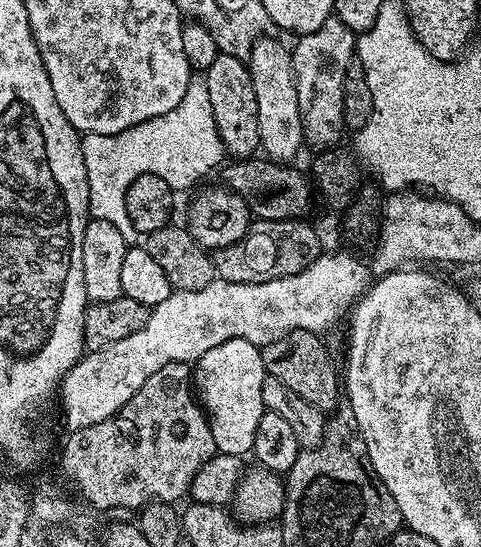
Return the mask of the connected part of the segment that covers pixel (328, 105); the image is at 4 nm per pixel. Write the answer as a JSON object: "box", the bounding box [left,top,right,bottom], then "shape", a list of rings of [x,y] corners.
{"box":[291,17,357,149],"shape":[[[330,17],[309,35],[301,35],[291,48],[292,68],[296,74],[298,109],[302,117],[305,144],[310,148],[332,149],[337,146],[340,131],[345,130],[342,113],[342,85],[346,69],[354,63],[357,34],[340,19]]]}

